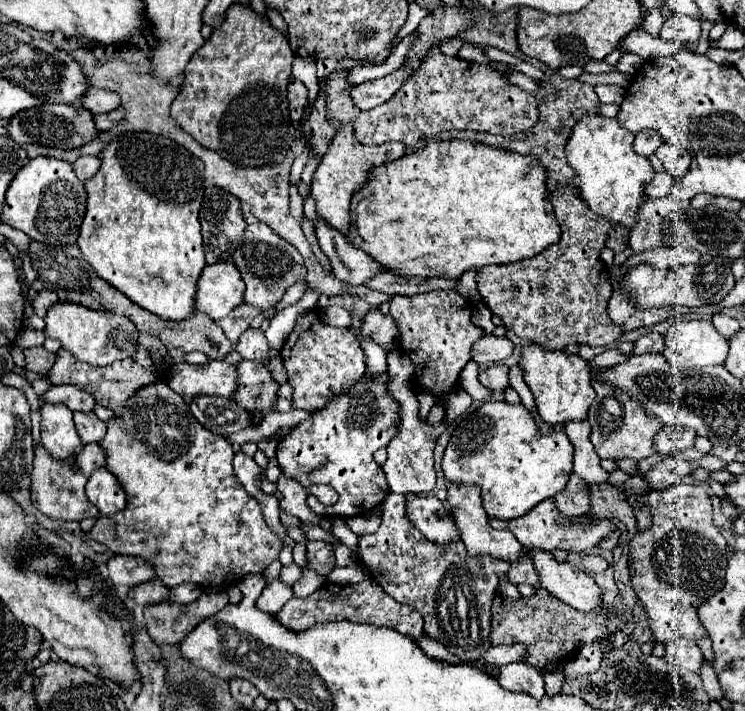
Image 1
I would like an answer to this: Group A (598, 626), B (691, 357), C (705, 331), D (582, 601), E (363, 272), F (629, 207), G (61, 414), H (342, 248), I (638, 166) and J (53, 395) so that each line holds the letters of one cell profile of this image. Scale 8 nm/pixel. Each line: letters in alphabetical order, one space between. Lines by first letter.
A
B C
D
E H
F I
G
J

